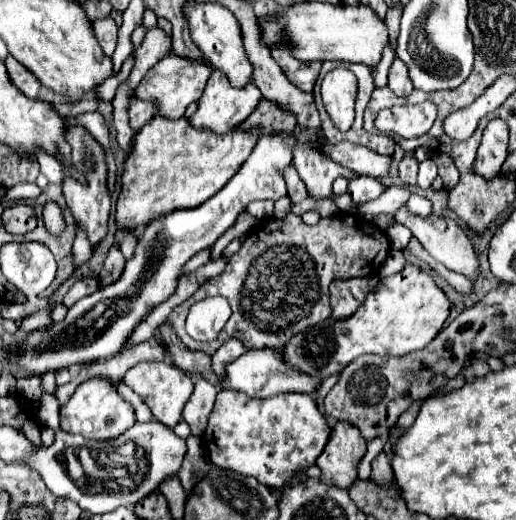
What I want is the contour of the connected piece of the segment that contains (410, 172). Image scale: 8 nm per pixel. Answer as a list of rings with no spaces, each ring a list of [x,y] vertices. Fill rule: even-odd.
[[[407,153],[403,157],[403,161],[399,163],[399,179],[409,187],[413,187],[417,183],[417,165],[419,165],[419,161],[415,159],[413,153]]]

